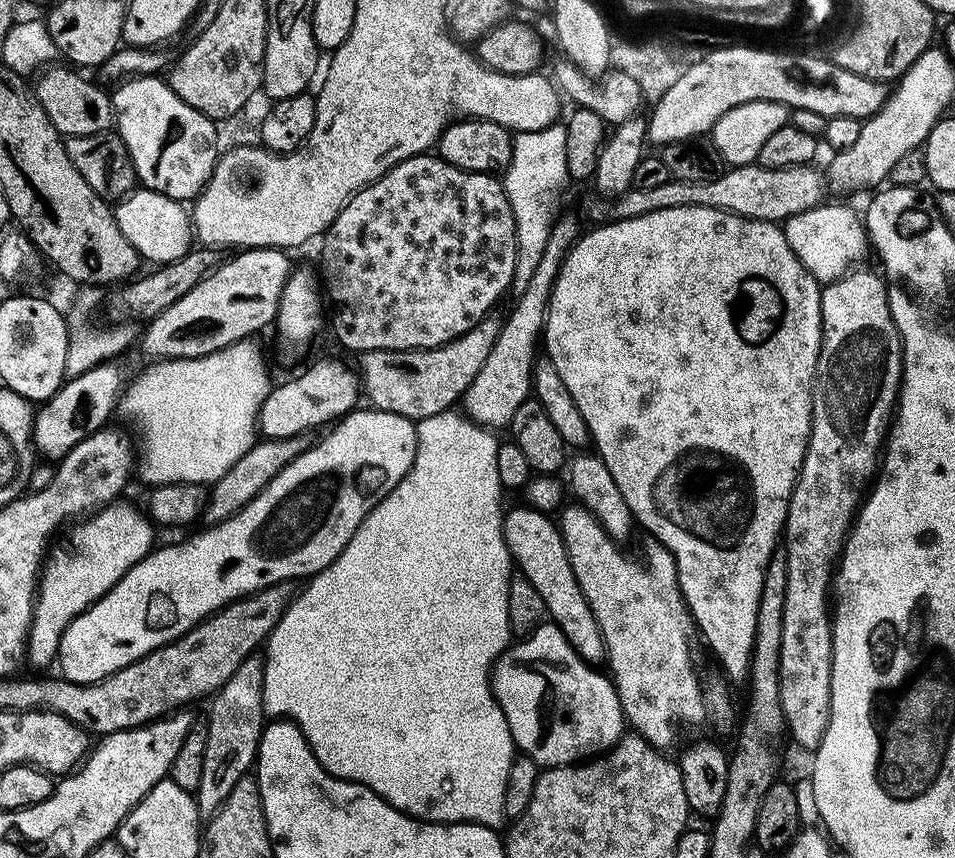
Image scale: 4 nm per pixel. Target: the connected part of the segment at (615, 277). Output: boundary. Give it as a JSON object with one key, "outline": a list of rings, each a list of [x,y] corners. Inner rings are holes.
{"outline":[[[667,208],[666,210],[654,210],[650,214],[642,214],[638,218],[629,220],[612,220],[593,232],[588,232],[579,237],[572,248],[566,253],[553,284],[552,293],[549,296],[548,313],[544,320],[542,333],[542,348],[546,351],[546,358],[558,370],[562,383],[566,390],[574,394],[574,402],[578,402],[578,410],[582,410],[582,418],[586,418],[586,426],[592,431],[595,451],[606,462],[606,470],[614,474],[614,482],[618,482],[618,490],[622,490],[622,498],[626,498],[626,506],[630,506],[635,523],[640,524],[649,532],[651,539],[657,544],[663,544],[666,550],[676,560],[676,573],[680,583],[680,592],[684,596],[684,602],[688,605],[688,611],[692,613],[693,625],[704,635],[710,651],[716,655],[718,663],[724,667],[723,675],[729,681],[749,679],[751,666],[752,647],[754,646],[754,630],[756,629],[756,615],[758,614],[758,598],[762,594],[762,582],[764,571],[772,557],[772,551],[778,547],[776,540],[780,531],[784,528],[784,519],[790,516],[788,503],[792,500],[792,490],[796,486],[796,479],[800,477],[800,467],[804,461],[804,455],[808,449],[808,435],[812,433],[812,379],[816,376],[816,359],[820,356],[820,339],[824,336],[822,330],[822,306],[820,305],[821,281],[815,280],[802,266],[802,262],[790,250],[790,242],[786,242],[786,234],[779,223],[770,220],[748,220],[744,216],[736,216],[733,212],[723,212],[717,208]]]}

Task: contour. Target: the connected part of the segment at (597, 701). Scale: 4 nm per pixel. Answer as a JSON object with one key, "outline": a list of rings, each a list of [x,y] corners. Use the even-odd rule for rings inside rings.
{"outline":[[[551,622],[513,643],[493,663],[492,695],[510,726],[513,745],[541,769],[595,758],[625,735],[616,686],[596,668],[578,655],[566,634]]]}

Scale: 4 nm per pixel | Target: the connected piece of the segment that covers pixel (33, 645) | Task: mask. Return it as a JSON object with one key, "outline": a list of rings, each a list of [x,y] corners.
{"outline":[[[113,502],[93,511],[92,520],[85,519],[85,524],[74,529],[68,540],[51,549],[38,581],[36,609],[32,612],[32,626],[26,641],[27,663],[36,668],[52,664],[68,624],[102,599],[135,564],[153,551],[151,519],[141,509],[140,513],[134,505],[124,503]]]}

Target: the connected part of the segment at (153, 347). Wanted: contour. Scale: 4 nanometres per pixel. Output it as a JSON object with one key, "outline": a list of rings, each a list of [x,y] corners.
{"outline":[[[249,248],[237,251],[233,256],[236,256],[233,260],[225,259],[205,280],[198,282],[190,294],[182,294],[174,306],[147,321],[145,328],[148,329],[140,340],[140,348],[149,356],[149,361],[202,358],[240,340],[255,337],[255,332],[262,331],[267,324],[269,327],[275,321],[282,290],[294,271],[294,264],[288,261],[289,253],[282,248]]]}

